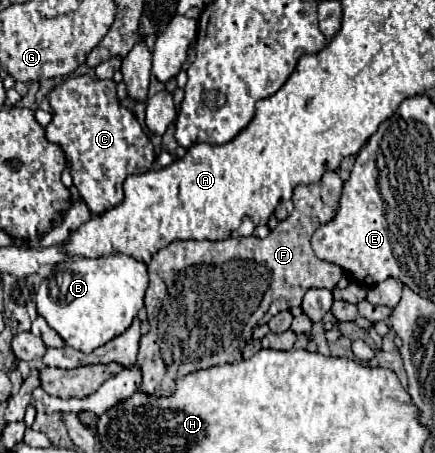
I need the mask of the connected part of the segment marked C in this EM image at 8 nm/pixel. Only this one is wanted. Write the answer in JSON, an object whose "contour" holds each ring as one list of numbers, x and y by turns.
{"contour":[[77,76,63,84,59,84,51,94,49,102,53,106,53,120,45,128,47,138,55,144,59,144,65,152,67,162,71,164,73,184,79,188,79,194,83,196,85,204,93,214,103,214,105,210,111,210,113,206,119,206,123,202,123,180,131,174,143,174,149,172,155,162,153,146,143,132,141,124,133,116,131,110,123,108,115,94,115,82,113,80,97,80,89,76]]}

